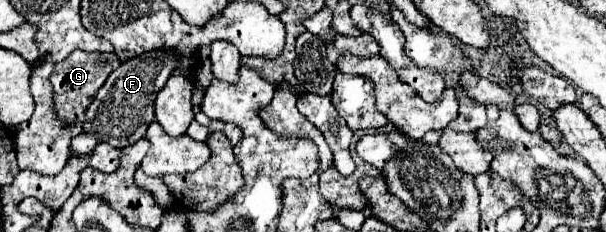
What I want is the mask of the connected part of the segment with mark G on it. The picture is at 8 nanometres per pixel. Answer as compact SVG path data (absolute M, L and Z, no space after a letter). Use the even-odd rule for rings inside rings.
M75 50L63 62L57 62L53 74L49 76L49 82L53 84L53 104L57 118L63 120L63 124L85 122L85 108L89 108L93 96L97 96L97 90L109 78L109 72L113 72L119 64L121 62L117 58L113 62L101 64L101 52L83 52L83 50Z

